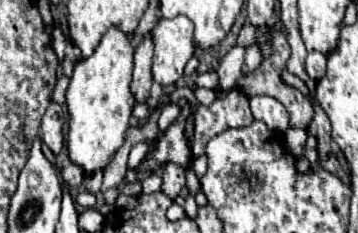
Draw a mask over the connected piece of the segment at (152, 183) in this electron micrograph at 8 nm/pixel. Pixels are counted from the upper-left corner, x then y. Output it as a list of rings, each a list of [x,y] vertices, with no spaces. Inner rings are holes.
[[[159,174],[147,176],[147,178],[141,182],[141,186],[143,186],[141,194],[153,194],[153,192],[157,192],[157,190],[161,188],[161,176],[159,176]]]

